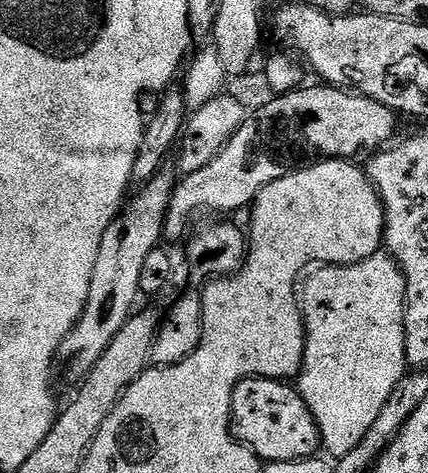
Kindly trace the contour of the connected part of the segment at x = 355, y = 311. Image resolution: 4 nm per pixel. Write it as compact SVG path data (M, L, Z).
M387 253L341 267L324 265L307 279L302 287L306 349L298 390L316 419L323 450L339 457L353 451L366 437L370 425L378 421L382 405L409 370L404 324L406 281L400 266Z

